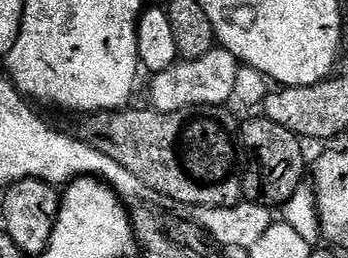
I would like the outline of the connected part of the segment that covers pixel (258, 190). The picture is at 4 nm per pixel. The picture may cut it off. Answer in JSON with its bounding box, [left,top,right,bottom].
[239,117,307,209]

